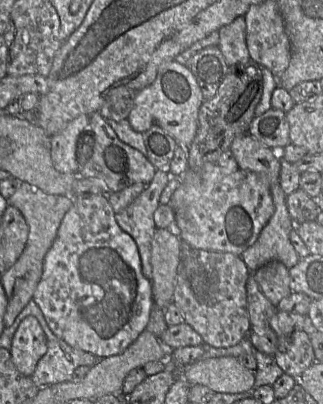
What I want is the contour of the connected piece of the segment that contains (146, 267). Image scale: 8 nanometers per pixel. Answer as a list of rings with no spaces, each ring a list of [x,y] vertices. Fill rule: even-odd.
[[[156,170],[153,179],[146,185],[142,193],[126,208],[115,213],[115,219],[121,229],[136,242],[142,272],[151,281],[151,240],[157,229],[154,223],[154,212],[160,205],[160,196],[169,177],[170,173],[167,170]]]

